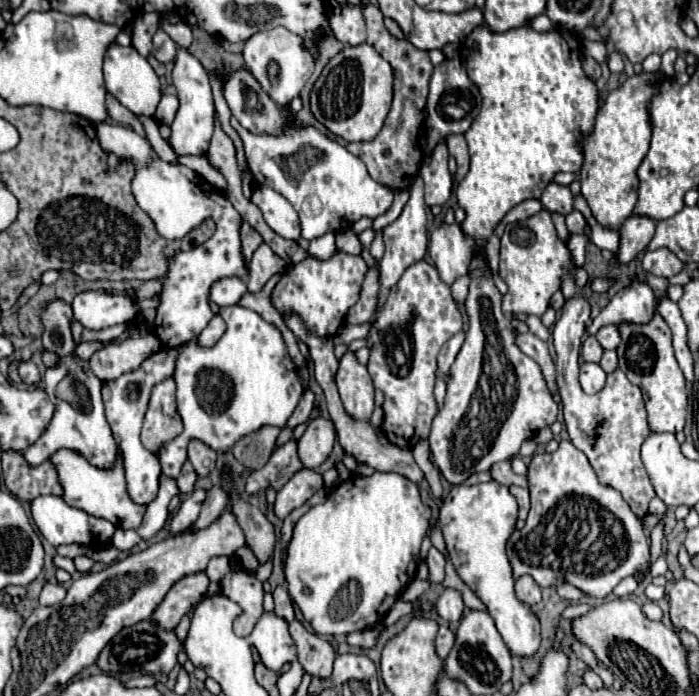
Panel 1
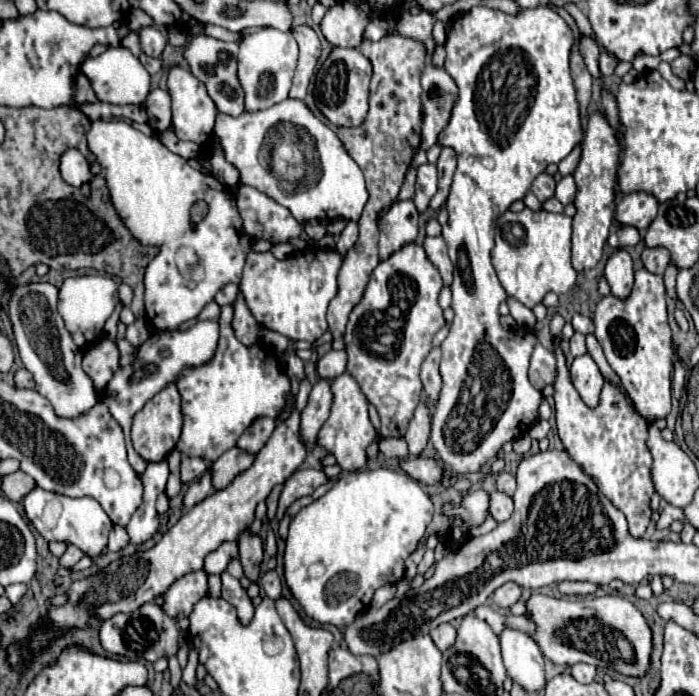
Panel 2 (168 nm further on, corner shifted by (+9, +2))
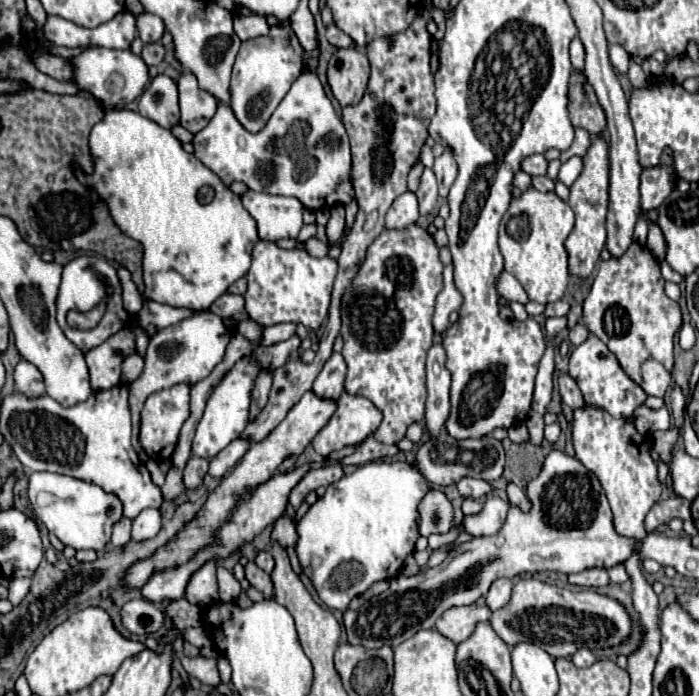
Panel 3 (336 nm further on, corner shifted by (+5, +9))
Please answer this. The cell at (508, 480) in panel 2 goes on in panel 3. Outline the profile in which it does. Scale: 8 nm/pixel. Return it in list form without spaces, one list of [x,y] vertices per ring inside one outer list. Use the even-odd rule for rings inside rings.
[[[510,483],[510,485],[508,485],[508,499],[510,499],[510,503],[512,503],[512,505],[520,507],[524,513],[526,513],[526,511],[530,511],[530,501],[526,499],[526,493],[524,493],[520,487],[516,487],[514,483]]]

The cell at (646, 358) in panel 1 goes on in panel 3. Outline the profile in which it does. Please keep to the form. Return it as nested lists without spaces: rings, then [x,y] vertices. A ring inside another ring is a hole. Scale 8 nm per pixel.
[[[632,243],[622,257],[600,261],[598,275],[584,299],[582,321],[618,357],[622,369],[648,395],[664,397],[674,365],[674,337],[682,327],[676,301],[664,293],[664,277],[658,259],[646,245]]]

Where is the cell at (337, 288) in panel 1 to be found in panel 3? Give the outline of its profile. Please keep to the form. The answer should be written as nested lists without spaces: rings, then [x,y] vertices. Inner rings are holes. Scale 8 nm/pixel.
[[[258,241],[258,245],[252,251],[252,267],[246,275],[246,311],[262,327],[292,321],[302,323],[310,329],[318,329],[328,313],[336,269],[338,263],[330,257],[316,259],[308,255],[306,249],[286,251],[272,241]]]

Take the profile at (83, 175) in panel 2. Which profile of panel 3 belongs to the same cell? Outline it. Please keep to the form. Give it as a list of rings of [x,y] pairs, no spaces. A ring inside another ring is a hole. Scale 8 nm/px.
[[[112,109],[112,111],[106,111],[104,119],[98,121],[92,131],[90,131],[90,155],[92,155],[92,163],[94,163],[94,171],[90,175],[84,175],[78,171],[78,179],[82,181],[82,185],[88,185],[92,187],[108,205],[110,209],[110,215],[114,219],[114,223],[120,227],[122,233],[126,233],[128,237],[132,239],[138,239],[144,247],[144,297],[146,299],[152,299],[152,301],[162,301],[166,305],[174,305],[174,307],[188,307],[188,309],[194,309],[194,311],[204,311],[208,309],[222,293],[228,291],[228,287],[238,281],[240,277],[244,277],[248,273],[248,267],[250,267],[250,257],[252,257],[252,249],[254,245],[260,241],[258,239],[258,231],[256,231],[256,221],[252,219],[252,215],[244,209],[240,197],[236,193],[232,193],[230,189],[226,189],[222,185],[222,181],[218,179],[218,175],[214,175],[206,165],[202,165],[202,161],[198,161],[192,153],[186,153],[182,149],[182,143],[168,131],[168,129],[162,129],[158,123],[142,117],[140,113],[136,111],[130,111],[130,109]],[[202,185],[210,185],[214,189],[214,199],[208,203],[208,205],[202,205],[198,201],[198,189]]]

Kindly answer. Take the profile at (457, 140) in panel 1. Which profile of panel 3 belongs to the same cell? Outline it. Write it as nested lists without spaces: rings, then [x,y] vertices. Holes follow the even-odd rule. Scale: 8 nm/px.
[[[444,149],[444,153],[434,161],[432,171],[440,185],[440,197],[446,197],[450,185],[454,183],[456,175],[458,175],[458,167],[456,167],[456,161],[454,161],[454,155],[450,149]]]

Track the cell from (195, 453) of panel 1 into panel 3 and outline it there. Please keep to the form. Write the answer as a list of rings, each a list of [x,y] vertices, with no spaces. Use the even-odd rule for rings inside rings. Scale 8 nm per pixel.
[[[190,457],[188,465],[184,469],[184,487],[186,489],[196,489],[202,483],[206,473],[208,473],[208,459]]]

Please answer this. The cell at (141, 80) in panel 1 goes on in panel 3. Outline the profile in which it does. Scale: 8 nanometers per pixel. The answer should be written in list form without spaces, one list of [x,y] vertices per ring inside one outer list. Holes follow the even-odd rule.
[[[88,47],[80,55],[70,59],[72,63],[72,83],[78,89],[90,91],[94,97],[98,97],[108,109],[118,109],[122,105],[128,105],[136,97],[142,95],[144,85],[148,81],[148,65],[142,61],[142,57],[134,55],[130,49],[104,49],[104,47]]]

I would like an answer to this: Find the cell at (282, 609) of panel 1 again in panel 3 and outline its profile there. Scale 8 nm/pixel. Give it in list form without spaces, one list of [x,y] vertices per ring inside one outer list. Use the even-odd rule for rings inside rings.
[[[258,551],[258,555],[254,557],[254,563],[256,563],[260,569],[264,569],[266,573],[270,573],[270,571],[274,569],[274,559],[270,557],[268,551]]]

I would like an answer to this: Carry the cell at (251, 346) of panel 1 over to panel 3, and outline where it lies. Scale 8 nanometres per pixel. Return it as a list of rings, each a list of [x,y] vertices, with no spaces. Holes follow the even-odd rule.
[[[244,357],[234,365],[234,369],[220,381],[218,389],[210,395],[202,421],[196,427],[196,435],[192,441],[192,455],[212,459],[220,453],[234,437],[240,437],[244,427],[248,425],[248,407],[250,407],[250,393],[254,387],[254,377],[260,371],[260,365],[252,357]]]

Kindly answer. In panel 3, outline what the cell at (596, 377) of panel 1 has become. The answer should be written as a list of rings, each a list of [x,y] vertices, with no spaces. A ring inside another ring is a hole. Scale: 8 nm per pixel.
[[[590,335],[582,345],[578,345],[570,353],[568,375],[578,383],[586,405],[604,409],[616,419],[620,419],[620,417],[630,419],[634,409],[640,407],[646,401],[644,389],[624,373],[624,369],[620,367],[618,359],[614,357],[614,353],[610,353],[608,347],[594,335]]]

